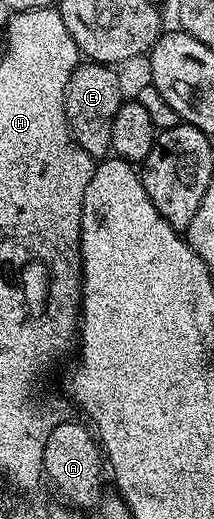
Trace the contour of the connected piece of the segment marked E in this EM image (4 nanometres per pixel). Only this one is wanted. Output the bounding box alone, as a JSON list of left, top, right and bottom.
[65,61,123,157]

